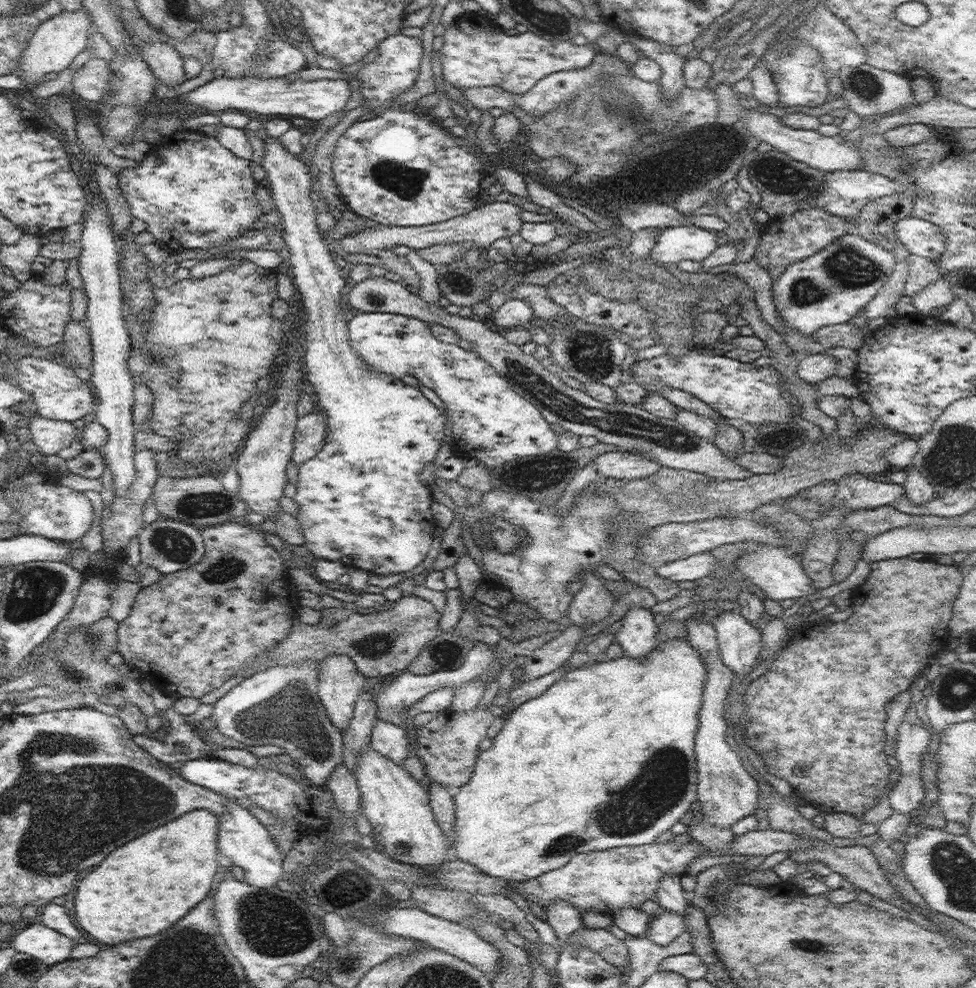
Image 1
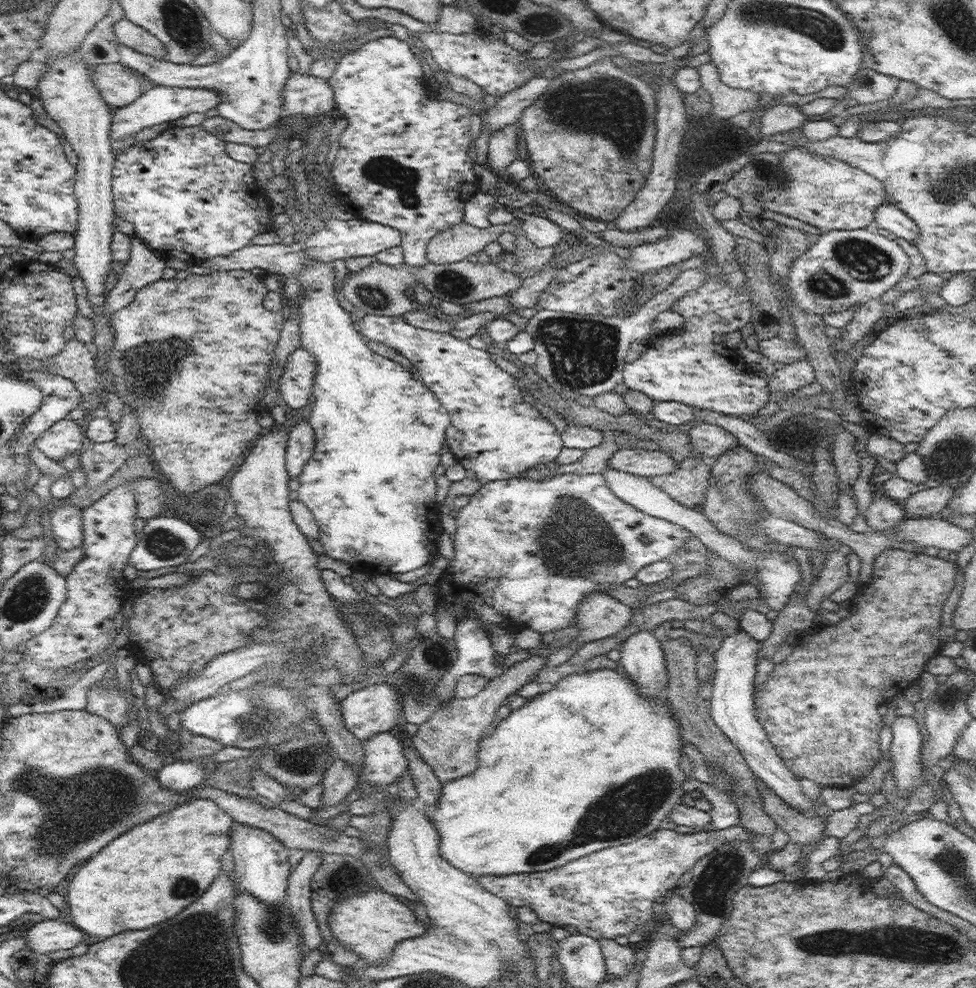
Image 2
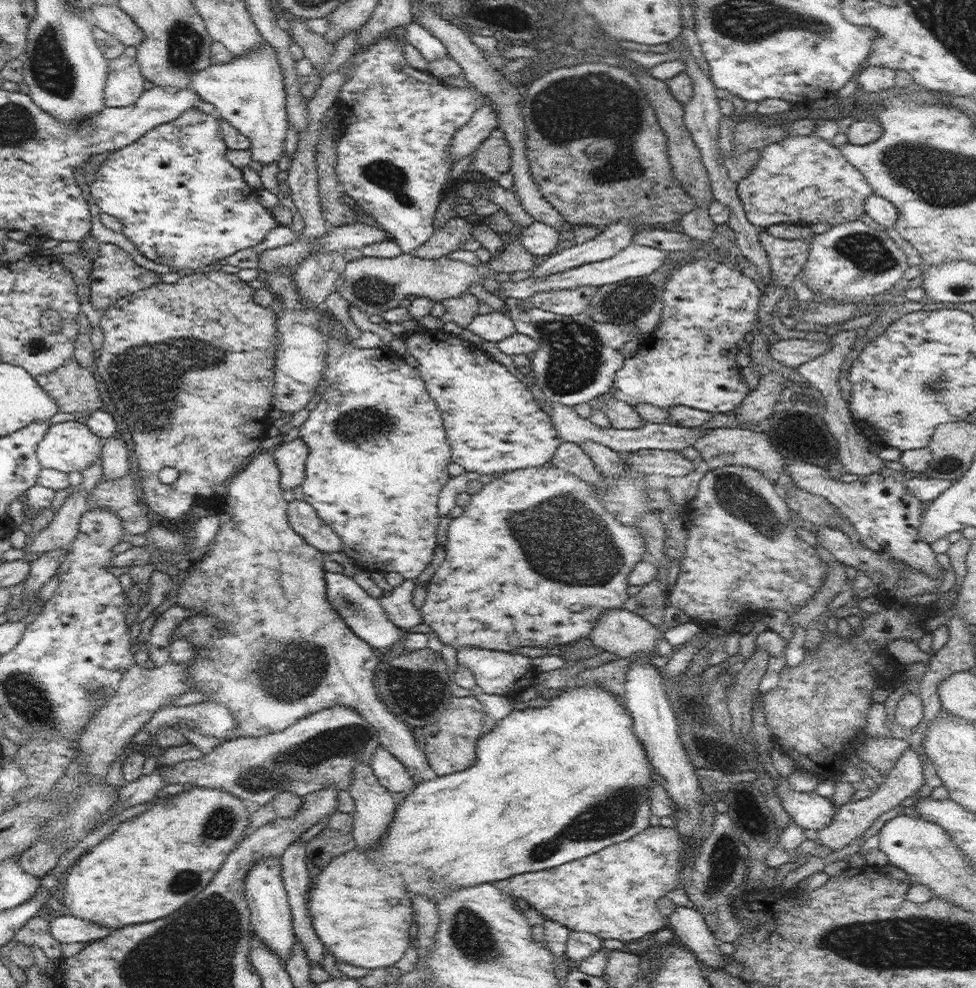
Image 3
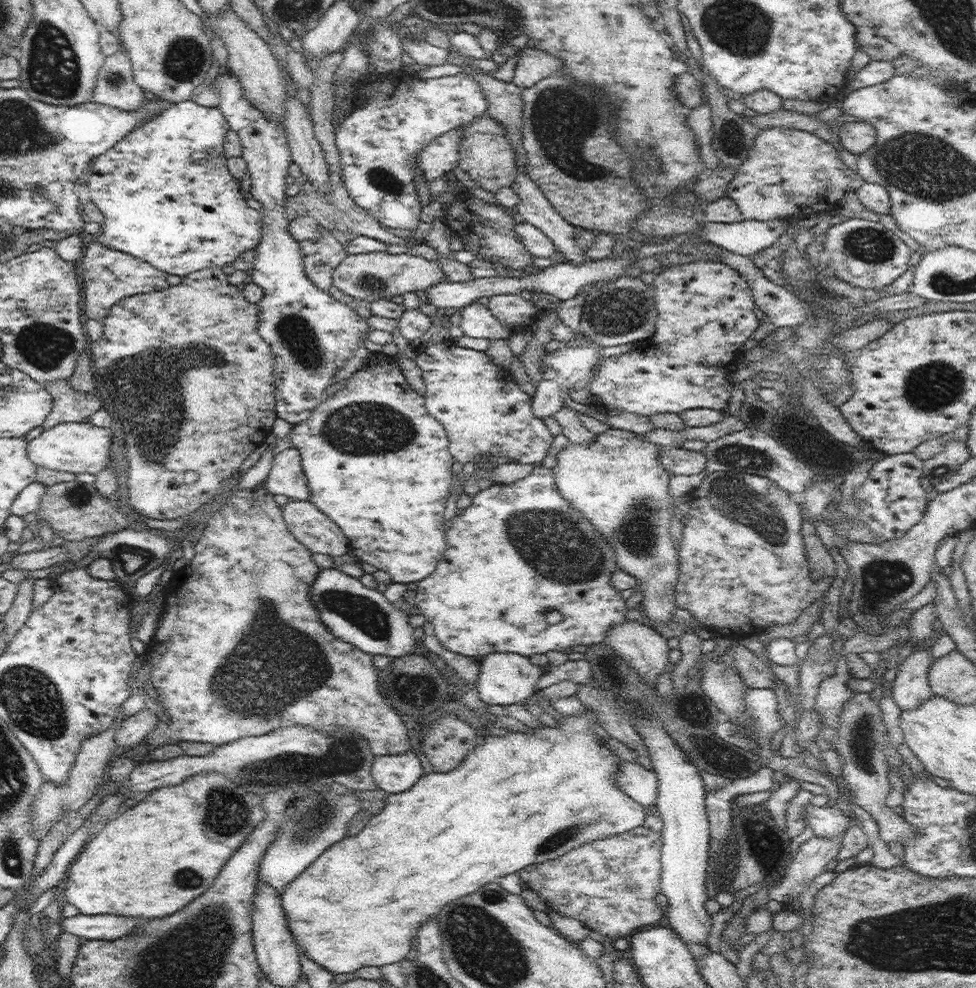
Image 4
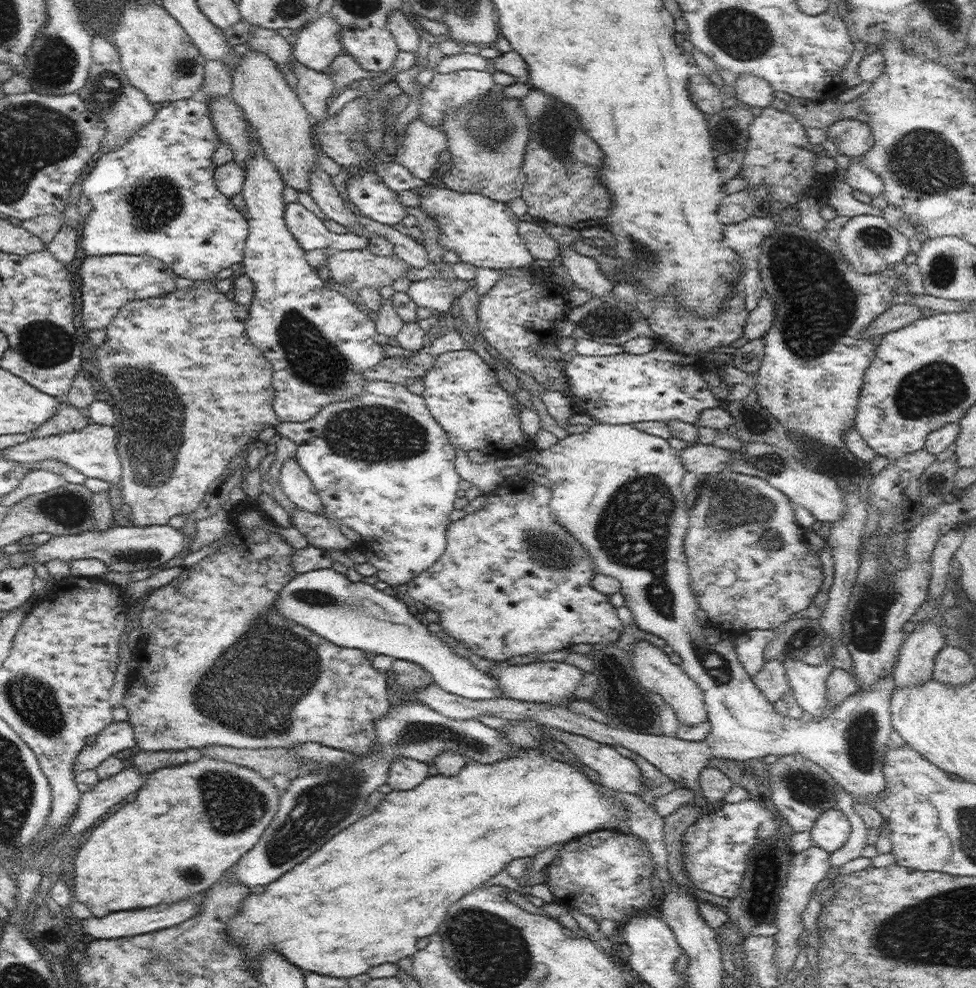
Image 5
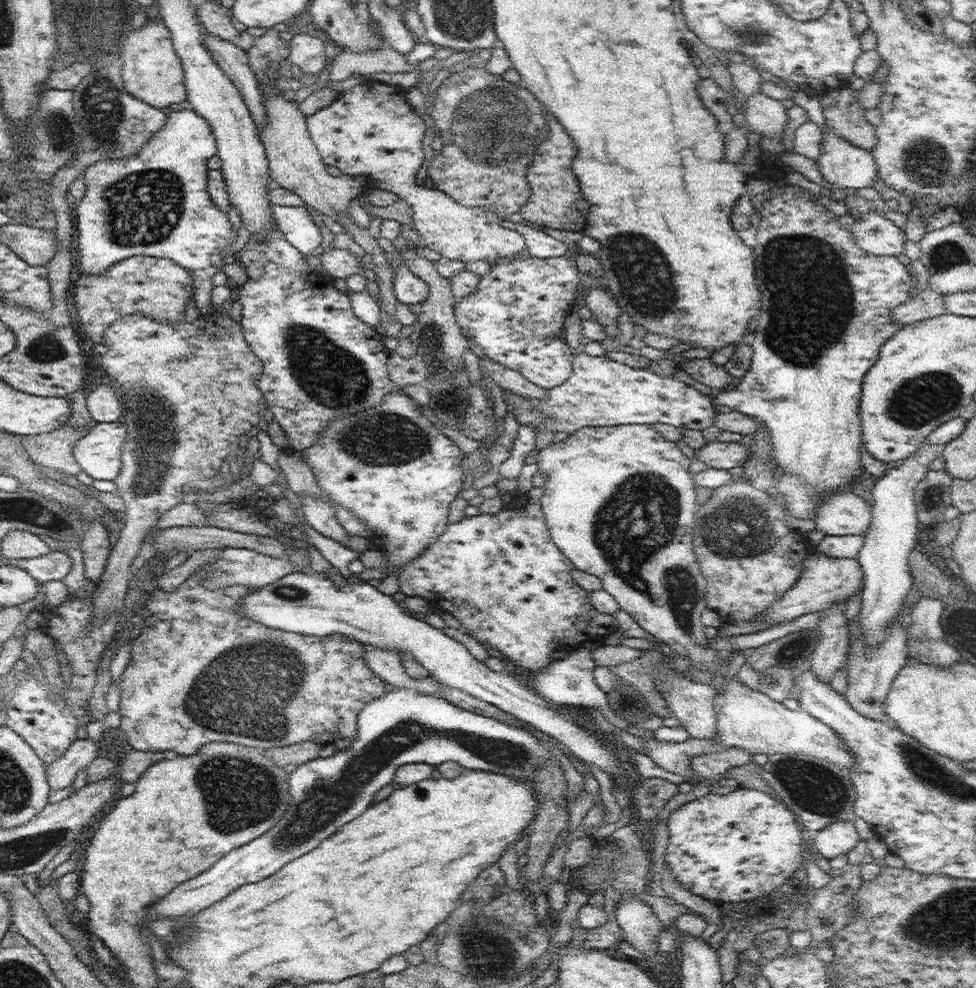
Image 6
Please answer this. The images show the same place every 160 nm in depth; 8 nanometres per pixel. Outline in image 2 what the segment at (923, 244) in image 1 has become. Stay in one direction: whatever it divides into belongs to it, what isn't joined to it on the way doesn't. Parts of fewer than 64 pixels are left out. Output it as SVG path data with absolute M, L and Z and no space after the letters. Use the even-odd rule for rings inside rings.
M881 204L874 216L875 227L885 228L897 237L916 244L919 237L918 225L896 205Z

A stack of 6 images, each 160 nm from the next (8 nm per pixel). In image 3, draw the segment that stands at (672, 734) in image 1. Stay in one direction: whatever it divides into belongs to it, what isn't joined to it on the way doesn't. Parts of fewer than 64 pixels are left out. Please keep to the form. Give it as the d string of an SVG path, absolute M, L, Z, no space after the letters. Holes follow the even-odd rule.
M590 683L582 684L582 686L578 685L574 689L572 688L550 699L548 705L542 708L514 709L503 719L500 719L492 730L485 731L476 741L476 760L474 764L470 765L470 768L446 776L438 776L436 779L422 781L414 787L410 794L405 796L402 803L397 803L395 817L390 823L386 837L378 842L380 844L378 850L368 851L370 854L364 854L364 852L355 848L330 860L330 865L322 869L320 876L316 877L316 881L313 881L314 886L310 886L312 892L310 892L308 906L310 906L314 930L318 932L320 940L332 950L332 954L338 961L361 966L370 972L375 968L392 966L404 956L411 942L410 937L408 937L408 930L413 922L410 892L412 894L418 892L418 894L422 894L422 896L426 896L434 902L444 898L444 895L448 892L454 892L454 890L460 890L460 888L494 883L498 880L504 881L515 875L560 867L572 860L591 856L612 844L630 840L650 825L649 818L653 812L649 797L649 786L656 778L655 768L647 759L645 748L633 731L632 717L621 700L607 688Z

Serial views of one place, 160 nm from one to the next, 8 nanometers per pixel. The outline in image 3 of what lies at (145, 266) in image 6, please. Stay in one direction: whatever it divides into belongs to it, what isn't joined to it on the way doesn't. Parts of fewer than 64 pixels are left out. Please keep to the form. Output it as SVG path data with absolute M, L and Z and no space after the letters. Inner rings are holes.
M102 243L100 245L99 253L93 259L93 269L90 280L91 279L90 302L101 314L110 304L116 302L119 298L161 282L160 275L152 274L148 269L138 265L130 253L112 243Z

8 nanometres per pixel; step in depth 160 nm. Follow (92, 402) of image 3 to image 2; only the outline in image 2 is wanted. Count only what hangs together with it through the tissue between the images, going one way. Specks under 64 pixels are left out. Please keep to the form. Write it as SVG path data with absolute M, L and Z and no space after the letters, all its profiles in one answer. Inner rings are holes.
M76 337L65 342L58 356L46 361L46 370L52 375L62 376L74 384L76 392L82 396L85 407L90 394L100 387L100 375L94 366L94 349L80 342Z

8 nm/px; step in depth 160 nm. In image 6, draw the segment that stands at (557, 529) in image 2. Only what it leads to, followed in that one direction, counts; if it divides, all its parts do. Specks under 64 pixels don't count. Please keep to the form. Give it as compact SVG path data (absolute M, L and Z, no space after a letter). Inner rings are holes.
M526 487L521 488L520 493L516 494L511 503L505 505L501 512L496 514L479 513L476 516L470 517L465 516L460 522L449 524L445 532L439 536L437 542L431 544L416 560L400 568L398 580L400 592L407 596L426 598L432 607L437 607L451 613L452 616L459 620L467 634L474 637L478 643L489 644L490 648L494 648L494 650L498 650L498 652L510 658L516 666L522 666L522 668L526 668L530 673L533 673L543 671L546 667L549 667L550 663L554 662L552 652L571 650L583 646L587 642L604 640L608 635L613 634L617 630L618 624L615 623L615 618L612 615L601 613L591 606L589 593L581 586L578 586L572 578L571 570L575 568L574 563L563 554L558 545L554 544L554 541L551 539L540 502L530 502L526 491Z

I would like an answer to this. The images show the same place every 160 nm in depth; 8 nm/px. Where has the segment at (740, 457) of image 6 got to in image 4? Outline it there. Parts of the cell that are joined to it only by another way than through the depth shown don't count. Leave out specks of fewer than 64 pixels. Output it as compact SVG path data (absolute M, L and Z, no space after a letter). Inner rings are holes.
M669 447L659 450L660 464L674 475L684 474L692 476L706 468L707 458L701 450L687 450L682 447Z

